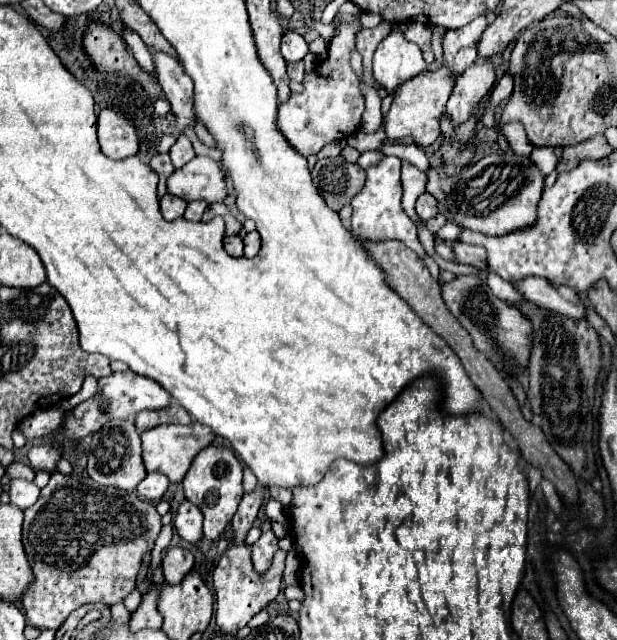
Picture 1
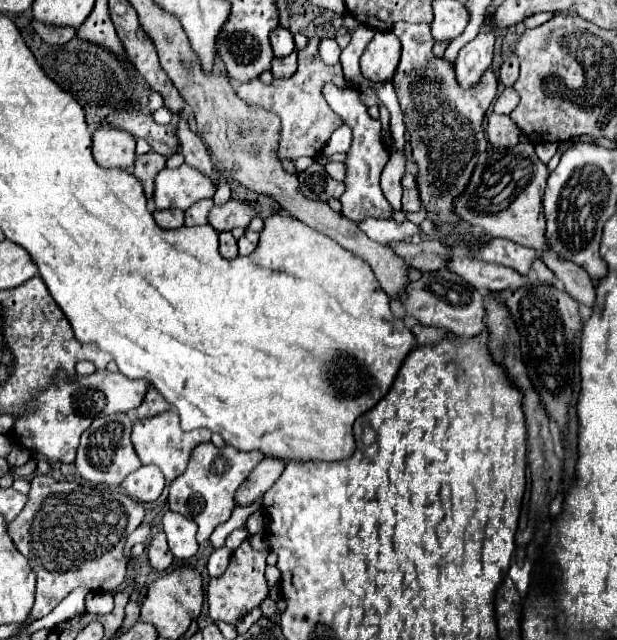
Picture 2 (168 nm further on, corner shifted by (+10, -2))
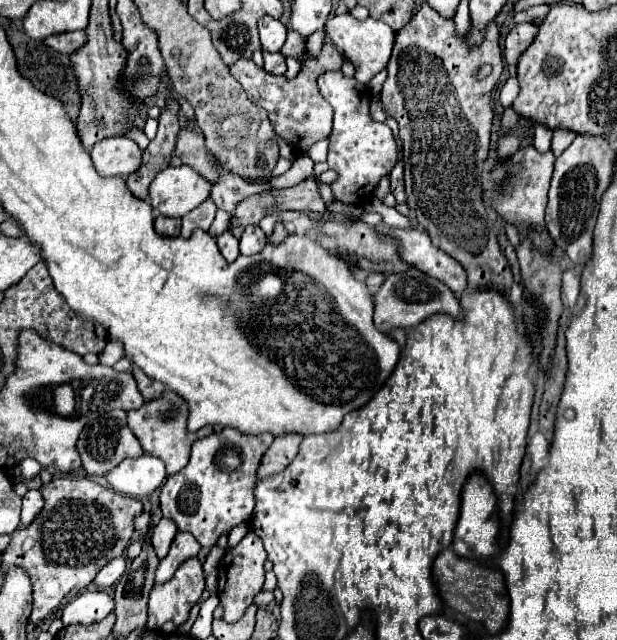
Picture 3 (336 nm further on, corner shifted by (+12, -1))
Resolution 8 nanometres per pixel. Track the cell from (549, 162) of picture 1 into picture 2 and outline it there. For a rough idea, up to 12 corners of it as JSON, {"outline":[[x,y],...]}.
{"outline":[[538,143],[536,155],[548,163],[556,151],[556,143]]}

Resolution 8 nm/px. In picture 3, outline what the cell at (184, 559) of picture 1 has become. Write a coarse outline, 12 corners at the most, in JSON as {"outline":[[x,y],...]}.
{"outline":[[166,518],[154,526],[150,542],[160,560],[178,532]]}

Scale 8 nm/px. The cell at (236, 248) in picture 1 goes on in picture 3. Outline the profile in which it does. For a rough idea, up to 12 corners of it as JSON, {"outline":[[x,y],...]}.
{"outline":[[226,230],[216,238],[222,256],[234,262],[238,240]]}

